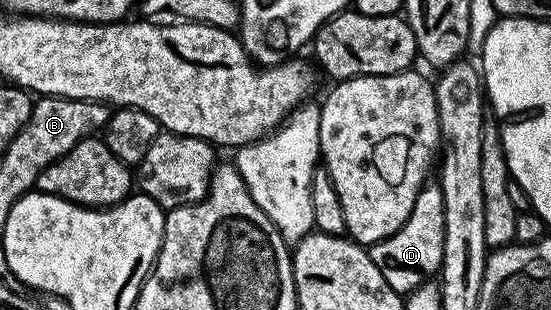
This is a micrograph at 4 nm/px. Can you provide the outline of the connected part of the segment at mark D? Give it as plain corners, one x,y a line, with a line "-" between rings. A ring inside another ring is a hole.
427,182
416,197
416,205
412,205
408,221
404,221
404,225
400,225
400,229
387,239
373,244
369,253
376,269
384,273
384,281
388,281
388,285
399,293
412,292
441,272
444,257
444,197
437,182

